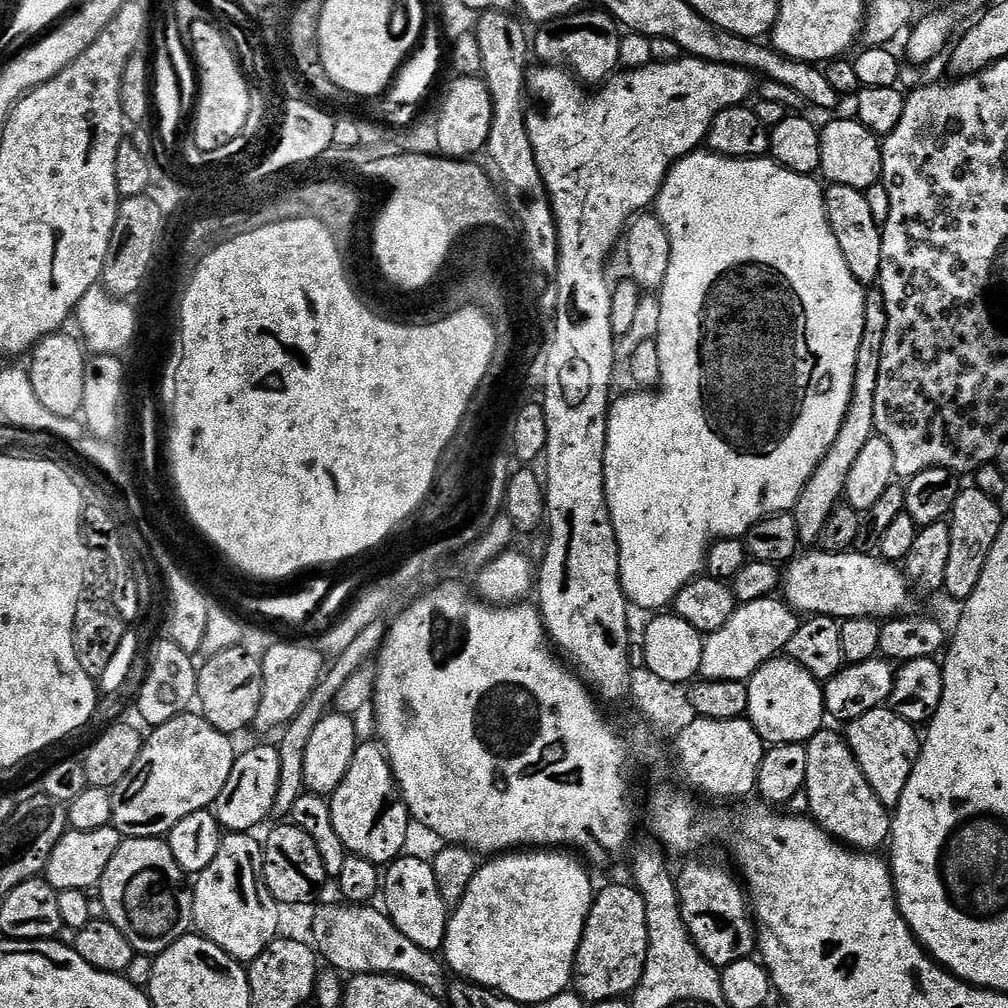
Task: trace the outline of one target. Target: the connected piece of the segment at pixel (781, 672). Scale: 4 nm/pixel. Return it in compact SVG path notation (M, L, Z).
M787 658L767 660L746 683L748 685L748 710L746 719L752 723L754 730L758 730L758 734L764 739L765 745L807 745L809 738L825 727L824 690L821 681L816 680L814 674L810 674L810 670L806 670L798 662Z

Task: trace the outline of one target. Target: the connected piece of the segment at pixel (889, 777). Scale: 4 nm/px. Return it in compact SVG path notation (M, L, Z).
M885 706L870 710L870 714L862 714L862 718L847 721L846 728L848 745L862 774L866 774L866 782L885 808L894 810L902 798L902 790L906 790L906 782L910 782L910 774L920 756L922 736L917 725Z

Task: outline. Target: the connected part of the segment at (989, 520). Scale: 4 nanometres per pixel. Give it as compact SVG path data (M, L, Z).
M975 486L965 487L958 494L952 507L952 515L947 521L950 532L950 558L947 559L943 591L949 592L957 602L963 602L974 594L982 570L986 570L986 558L994 550L994 542L1000 533L1006 512L999 508L997 497L982 494Z

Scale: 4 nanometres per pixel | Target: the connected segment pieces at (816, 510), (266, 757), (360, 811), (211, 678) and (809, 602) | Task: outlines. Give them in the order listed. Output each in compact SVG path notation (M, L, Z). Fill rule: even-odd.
M879 290L869 291L864 297L864 325L862 342L858 342L858 362L854 366L854 390L850 394L850 406L846 410L846 418L842 418L842 430L838 430L838 438L834 438L834 446L826 450L810 482L806 482L800 501L796 503L794 509L797 538L801 545L815 545L819 541L826 526L826 518L830 518L837 504L844 500L850 466L854 466L862 446L866 446L866 442L870 442L870 438L876 432L874 394L878 390L878 366L882 366L882 342L886 342L887 321L884 296Z
M275 743L260 744L257 748L248 748L237 755L234 762L234 770L230 770L230 779L226 786L222 786L222 794L218 794L214 811L216 820L220 823L221 829L228 832L251 833L269 815L273 815L276 806L276 795L278 794L278 770L280 769L280 750Z
M357 743L354 758L350 758L350 770L346 778L330 797L334 830L342 838L344 849L351 855L361 856L377 866L387 866L397 860L408 844L408 807L404 804L388 756L379 743Z
M244 646L222 650L204 660L196 674L196 700L199 711L219 732L237 734L256 723L258 702L262 702L264 675L259 655L251 656Z
M855 550L812 551L816 552L809 556L797 555L782 576L783 599L797 614L832 616L841 622L870 616L873 620L884 622L907 613L904 611L911 606L914 596L907 576L895 563L881 560L876 554Z

